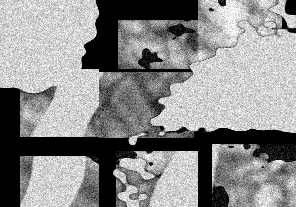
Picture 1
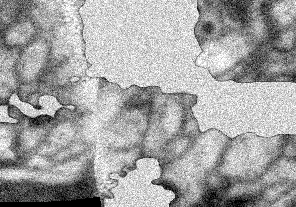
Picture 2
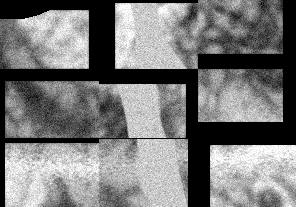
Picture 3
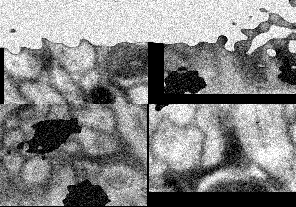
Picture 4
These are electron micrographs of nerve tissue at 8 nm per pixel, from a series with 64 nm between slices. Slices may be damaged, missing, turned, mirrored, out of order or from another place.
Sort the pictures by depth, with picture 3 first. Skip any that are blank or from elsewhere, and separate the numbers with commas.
3, 4, 1, 2

